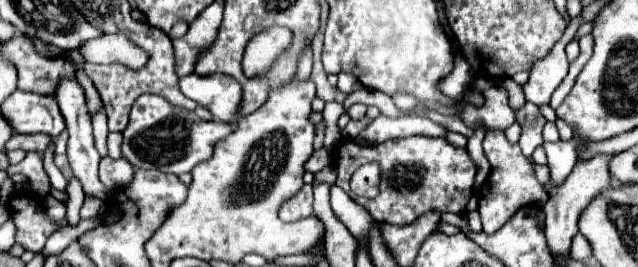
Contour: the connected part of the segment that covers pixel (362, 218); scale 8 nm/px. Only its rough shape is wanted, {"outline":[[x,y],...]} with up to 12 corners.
{"outline":[[339,186],[331,208],[355,238],[369,238],[373,218]]}

